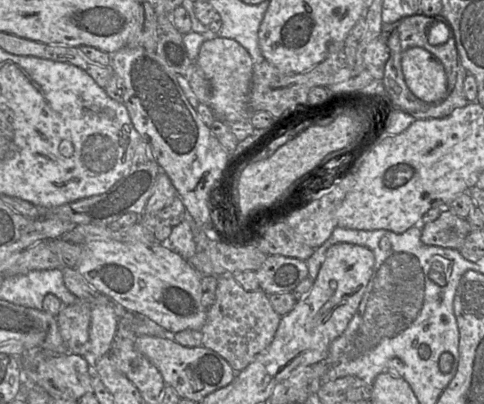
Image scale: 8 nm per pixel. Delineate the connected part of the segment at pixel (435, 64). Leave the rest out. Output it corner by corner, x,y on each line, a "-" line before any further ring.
410,47
402,54
402,71
409,90
420,100
439,103
447,95
447,76
441,62
421,47

